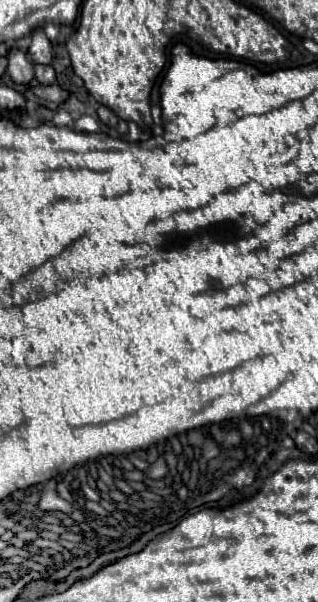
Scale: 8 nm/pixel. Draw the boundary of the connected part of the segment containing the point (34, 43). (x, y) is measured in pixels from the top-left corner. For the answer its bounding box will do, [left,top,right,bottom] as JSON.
[27,28,51,64]

